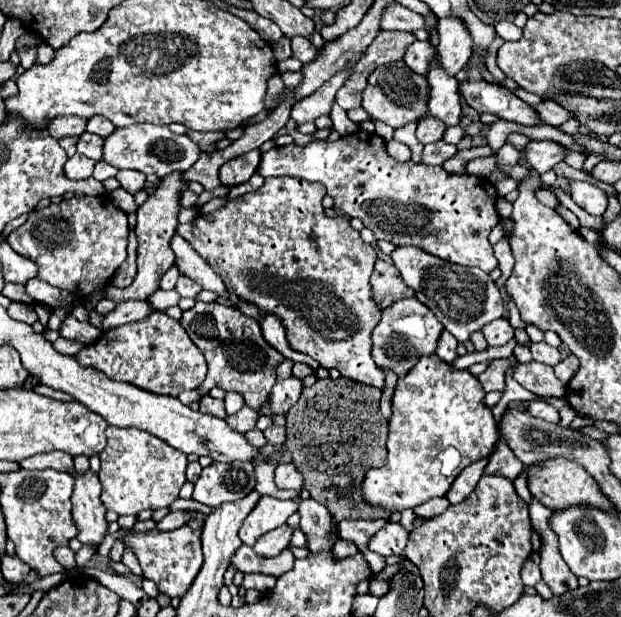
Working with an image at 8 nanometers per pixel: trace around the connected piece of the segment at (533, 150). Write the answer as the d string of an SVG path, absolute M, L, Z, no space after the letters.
M532 140L526 146L524 156L526 156L528 164L534 170L538 170L538 174L548 172L554 164L558 164L558 162L562 162L566 158L560 144L556 144L556 142L536 142L536 140Z

